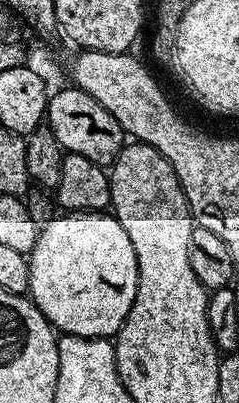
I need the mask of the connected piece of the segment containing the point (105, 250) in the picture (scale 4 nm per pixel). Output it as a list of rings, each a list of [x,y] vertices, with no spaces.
[[[62,213],[38,232],[30,260],[29,298],[62,335],[85,339],[117,336],[132,309],[138,266],[128,233],[110,213]]]

